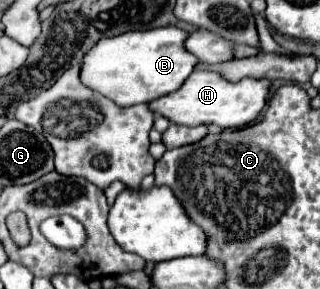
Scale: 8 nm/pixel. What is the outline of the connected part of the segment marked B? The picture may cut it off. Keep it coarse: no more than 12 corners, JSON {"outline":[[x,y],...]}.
{"outline":[[178,27],[100,39],[80,79],[118,105],[176,91],[198,59]]}

